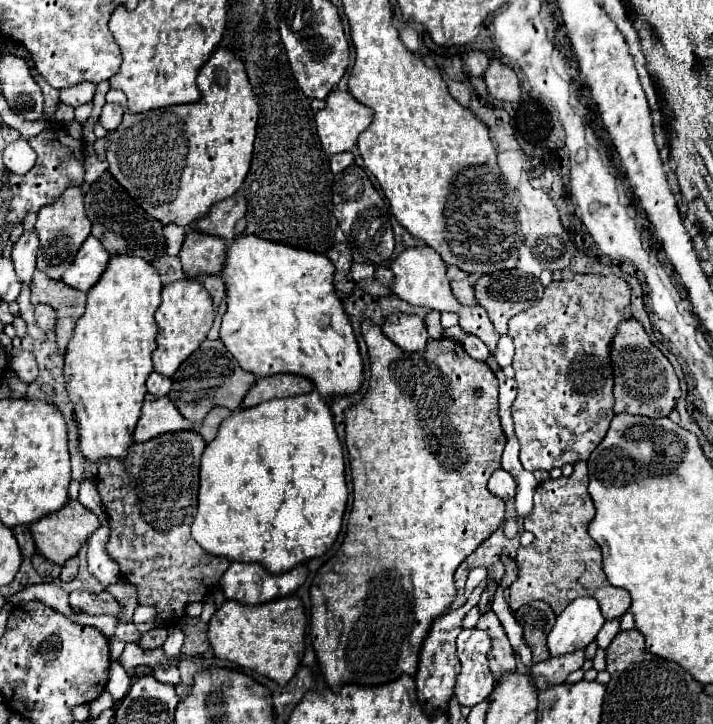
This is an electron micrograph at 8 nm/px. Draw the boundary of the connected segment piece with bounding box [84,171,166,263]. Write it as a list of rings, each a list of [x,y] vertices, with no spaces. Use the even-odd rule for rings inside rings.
[[[106,171],[102,173],[92,185],[90,191],[84,195],[86,215],[92,221],[92,235],[98,237],[104,249],[112,253],[128,253],[142,257],[146,261],[156,261],[160,255],[166,253],[166,239],[162,235],[162,223],[146,215],[146,211],[118,185],[118,181]]]

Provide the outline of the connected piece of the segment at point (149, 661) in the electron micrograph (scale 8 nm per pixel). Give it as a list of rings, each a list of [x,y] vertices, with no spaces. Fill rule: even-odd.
[[[126,643],[124,651],[122,651],[122,657],[120,657],[120,665],[130,671],[138,665],[156,665],[156,663],[168,663],[168,665],[176,665],[180,657],[176,659],[168,659],[164,655],[162,649],[152,649],[152,651],[142,651],[138,645],[134,643]]]

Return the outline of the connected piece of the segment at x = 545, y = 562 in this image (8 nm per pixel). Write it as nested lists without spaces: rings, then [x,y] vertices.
[[[578,461],[578,465],[574,465],[574,473],[570,477],[558,477],[558,479],[548,479],[544,483],[540,483],[536,487],[536,495],[534,495],[534,511],[524,519],[524,529],[534,533],[534,543],[530,547],[520,547],[516,553],[516,561],[520,565],[520,573],[518,579],[510,585],[510,609],[516,611],[520,605],[526,605],[530,601],[542,599],[546,601],[554,613],[562,613],[566,609],[568,603],[572,603],[578,597],[594,597],[600,603],[602,615],[604,619],[616,619],[622,617],[628,607],[630,607],[630,593],[624,589],[618,589],[614,585],[608,583],[604,569],[602,569],[602,553],[598,549],[598,545],[592,541],[592,537],[588,535],[588,523],[594,517],[596,509],[592,503],[592,497],[588,493],[588,471],[586,471],[586,463]]]

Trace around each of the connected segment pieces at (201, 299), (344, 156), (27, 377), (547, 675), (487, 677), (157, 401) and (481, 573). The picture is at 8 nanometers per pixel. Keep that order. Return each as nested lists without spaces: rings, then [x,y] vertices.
[[[182,279],[174,281],[166,287],[162,287],[162,303],[156,311],[156,323],[158,323],[158,337],[156,337],[156,351],[152,353],[154,371],[172,377],[174,371],[180,367],[184,359],[188,359],[200,343],[206,339],[208,329],[214,321],[214,305],[208,291],[200,285],[196,279]]]
[[[350,151],[332,155],[332,157],[330,157],[330,169],[332,169],[332,173],[340,173],[340,171],[344,171],[344,169],[352,163],[352,159],[354,159],[354,155],[352,155]]]
[[[14,349],[10,353],[10,367],[16,371],[16,375],[24,383],[32,383],[38,377],[38,365],[36,365],[34,355],[30,351],[18,351],[18,349]]]
[[[576,651],[576,653],[568,653],[562,657],[550,657],[542,663],[534,663],[532,665],[532,673],[534,673],[534,681],[540,689],[564,683],[566,677],[580,669],[584,665],[584,651]]]
[[[472,627],[462,629],[456,639],[456,647],[462,671],[456,679],[454,695],[458,697],[460,705],[474,707],[476,703],[488,699],[494,691],[494,677],[488,667],[488,651],[492,641],[486,631]]]
[[[148,393],[144,397],[142,417],[134,429],[134,441],[148,441],[160,433],[180,429],[196,429],[196,425],[186,421],[168,397],[154,397]]]
[[[476,567],[476,569],[472,569],[470,571],[470,575],[468,575],[468,581],[466,581],[466,599],[472,595],[472,591],[482,583],[486,579],[486,569],[482,569],[482,567]]]

